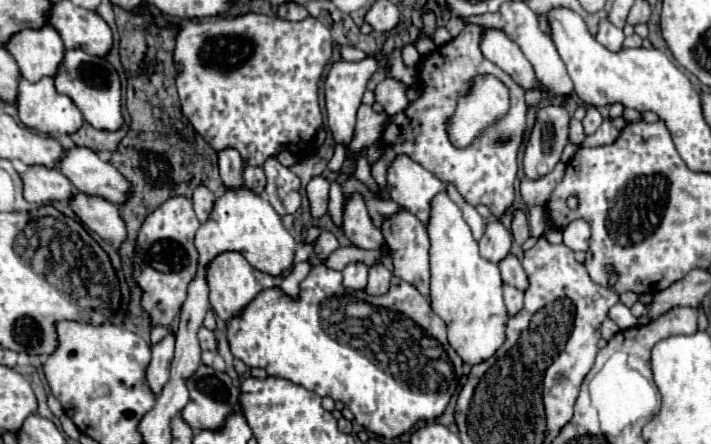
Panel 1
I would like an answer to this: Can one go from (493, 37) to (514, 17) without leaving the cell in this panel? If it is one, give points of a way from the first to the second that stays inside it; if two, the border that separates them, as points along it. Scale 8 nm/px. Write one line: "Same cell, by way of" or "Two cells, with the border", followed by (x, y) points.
Two cells, with the border (481, 28), (483, 26), (495, 27), (507, 33), (507, 36), (519, 45), (521, 52), (523, 52), (525, 58), (533, 66), (539, 86)

